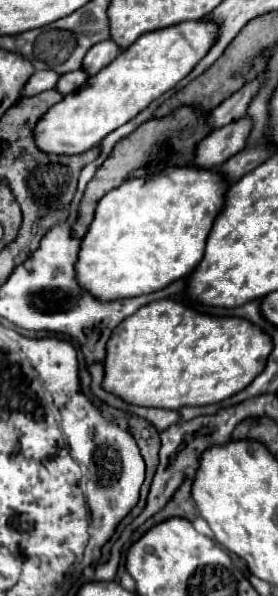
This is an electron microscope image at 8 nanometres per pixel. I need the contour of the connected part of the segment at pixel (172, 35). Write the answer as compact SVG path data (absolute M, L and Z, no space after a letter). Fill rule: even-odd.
M188 21L144 33L132 47L124 49L112 65L92 75L76 93L68 93L60 103L48 109L48 115L44 115L36 123L36 129L32 129L36 147L44 153L60 155L78 155L92 149L100 139L128 123L154 99L184 79L208 53L214 39L216 25L206 21Z

